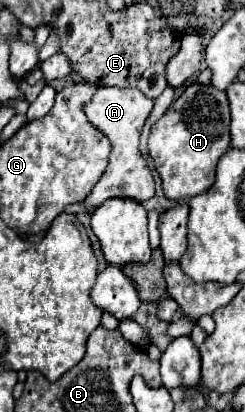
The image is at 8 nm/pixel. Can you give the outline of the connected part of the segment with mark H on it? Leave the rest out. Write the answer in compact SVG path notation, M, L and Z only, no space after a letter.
M201 83L187 85L149 135L149 155L161 175L167 199L181 201L207 191L215 183L217 161L229 147L229 101L225 91Z

